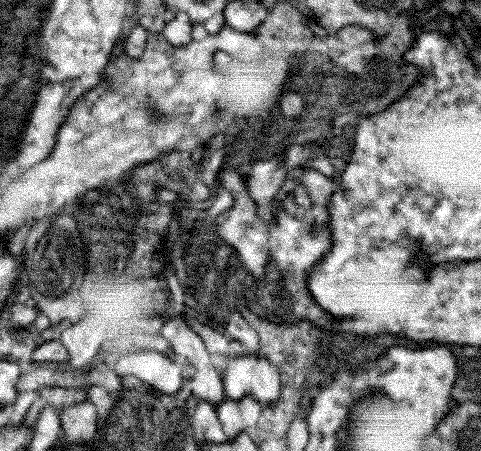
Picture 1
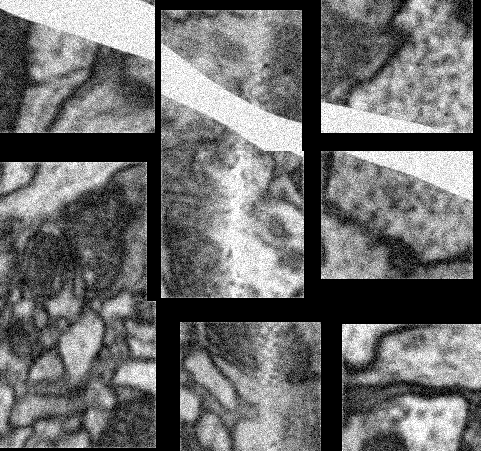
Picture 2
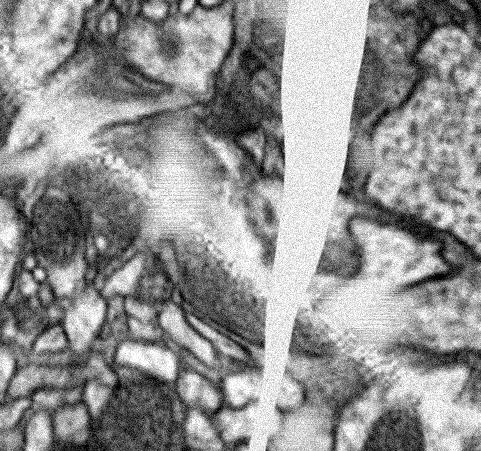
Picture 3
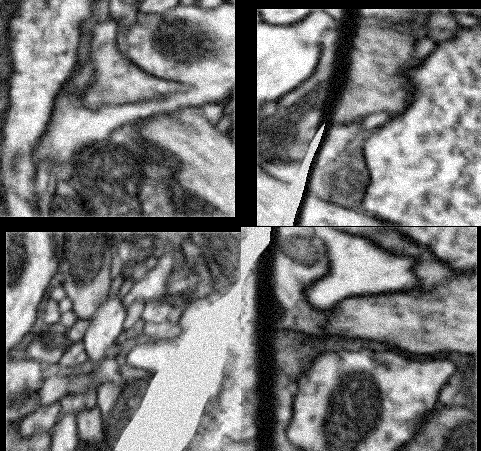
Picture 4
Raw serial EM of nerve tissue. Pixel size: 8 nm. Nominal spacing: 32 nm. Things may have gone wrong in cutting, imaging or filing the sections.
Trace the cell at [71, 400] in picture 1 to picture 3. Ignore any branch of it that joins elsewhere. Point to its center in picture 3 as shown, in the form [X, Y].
[42, 400]

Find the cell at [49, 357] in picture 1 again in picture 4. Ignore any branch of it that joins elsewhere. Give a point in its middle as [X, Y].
[76, 355]

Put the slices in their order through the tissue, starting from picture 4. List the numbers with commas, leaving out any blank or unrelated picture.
4, 3, 2, 1

